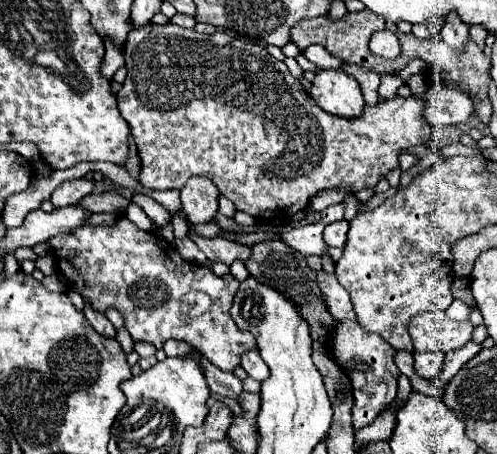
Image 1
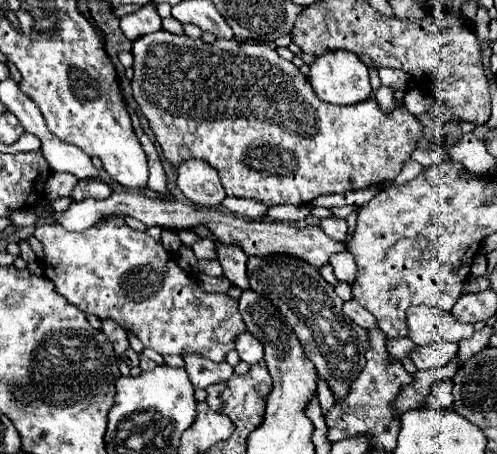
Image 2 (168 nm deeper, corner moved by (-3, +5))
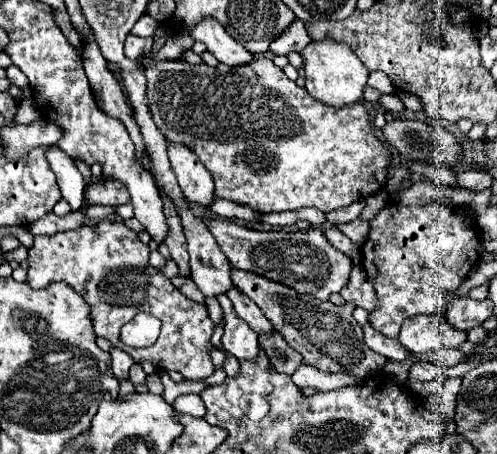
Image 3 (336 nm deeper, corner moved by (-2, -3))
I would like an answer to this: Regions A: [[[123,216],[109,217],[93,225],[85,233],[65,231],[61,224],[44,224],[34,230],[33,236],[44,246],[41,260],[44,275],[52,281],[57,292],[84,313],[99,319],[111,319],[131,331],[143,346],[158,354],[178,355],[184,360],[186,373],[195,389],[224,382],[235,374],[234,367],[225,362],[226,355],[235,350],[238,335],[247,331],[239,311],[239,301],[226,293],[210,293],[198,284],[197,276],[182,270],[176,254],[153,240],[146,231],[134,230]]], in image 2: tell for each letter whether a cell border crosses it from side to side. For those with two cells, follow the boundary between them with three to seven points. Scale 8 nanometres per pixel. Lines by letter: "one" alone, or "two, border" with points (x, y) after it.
A: two, border (181, 357), (187, 352), (195, 352), (214, 361), (224, 362)

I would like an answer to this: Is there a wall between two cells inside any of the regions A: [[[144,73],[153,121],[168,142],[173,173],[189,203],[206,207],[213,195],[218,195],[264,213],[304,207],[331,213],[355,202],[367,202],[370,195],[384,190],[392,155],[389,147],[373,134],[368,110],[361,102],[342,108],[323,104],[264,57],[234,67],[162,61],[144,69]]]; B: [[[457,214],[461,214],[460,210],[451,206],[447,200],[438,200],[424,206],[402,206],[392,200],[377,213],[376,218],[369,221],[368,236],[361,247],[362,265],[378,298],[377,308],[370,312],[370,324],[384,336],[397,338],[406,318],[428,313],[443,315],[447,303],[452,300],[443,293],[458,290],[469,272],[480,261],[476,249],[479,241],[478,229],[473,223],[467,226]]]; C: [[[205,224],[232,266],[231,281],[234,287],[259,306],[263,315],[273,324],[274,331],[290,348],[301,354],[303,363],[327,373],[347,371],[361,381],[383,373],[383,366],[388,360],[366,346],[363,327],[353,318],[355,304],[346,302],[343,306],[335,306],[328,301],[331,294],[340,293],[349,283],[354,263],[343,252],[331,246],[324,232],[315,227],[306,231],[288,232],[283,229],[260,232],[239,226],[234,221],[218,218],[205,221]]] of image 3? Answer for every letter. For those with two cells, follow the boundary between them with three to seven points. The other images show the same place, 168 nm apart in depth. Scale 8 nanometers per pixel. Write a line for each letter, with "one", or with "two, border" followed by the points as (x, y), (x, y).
A: two, border (168, 143), (170, 141), (184, 143), (195, 153), (210, 173), (214, 194)
B: one
C: two, border (232, 267), (252, 271), (273, 281), (279, 281), (298, 293), (306, 293), (327, 301)

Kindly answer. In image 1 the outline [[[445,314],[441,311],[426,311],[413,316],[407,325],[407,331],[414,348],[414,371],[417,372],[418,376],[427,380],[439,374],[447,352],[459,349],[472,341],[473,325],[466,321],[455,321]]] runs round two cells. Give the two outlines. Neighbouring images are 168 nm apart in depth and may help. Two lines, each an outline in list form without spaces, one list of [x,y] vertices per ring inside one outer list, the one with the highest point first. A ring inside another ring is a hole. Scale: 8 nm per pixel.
[[[426,311],[412,317],[407,331],[414,351],[447,354],[472,341],[473,325],[466,321],[455,321],[445,314]]]
[[[413,352],[413,367],[418,376],[424,377],[427,380],[439,374],[444,365],[446,354],[441,352]]]

